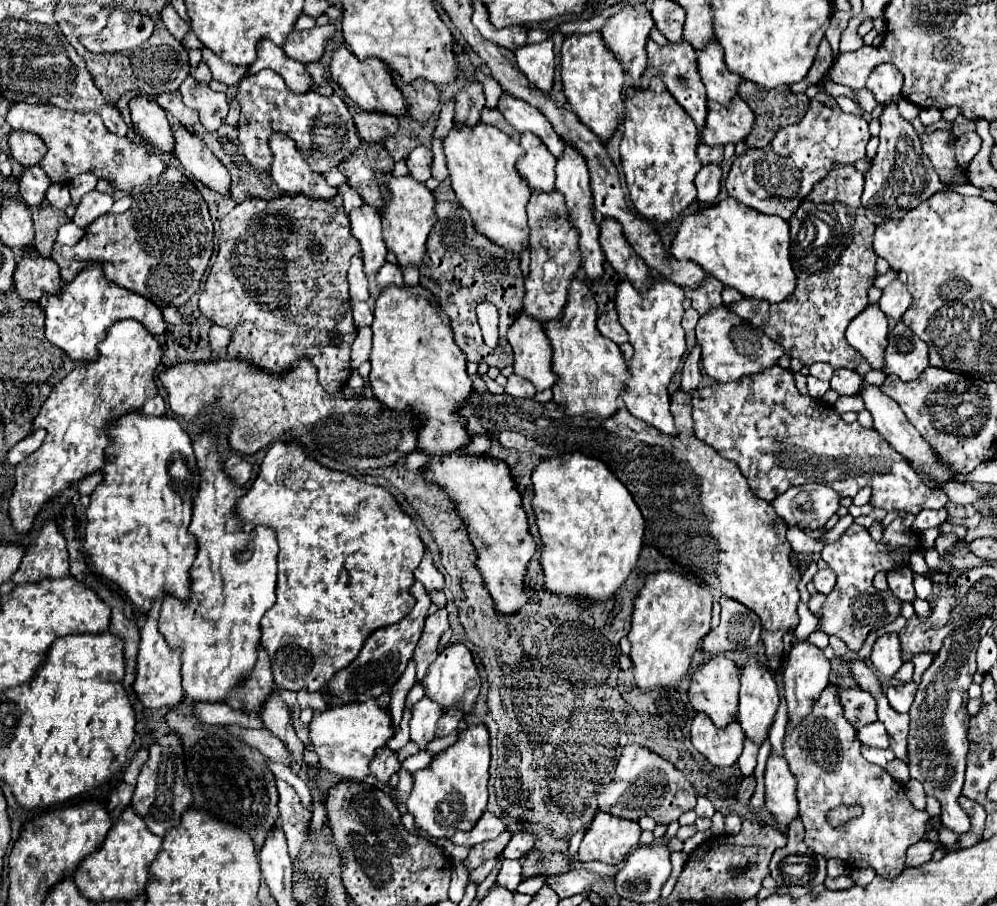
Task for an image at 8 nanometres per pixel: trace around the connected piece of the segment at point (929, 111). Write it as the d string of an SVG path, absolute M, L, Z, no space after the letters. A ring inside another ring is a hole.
M923 108L923 110L919 112L919 120L921 120L925 126L931 126L931 124L935 124L935 122L941 120L941 112L939 112L937 108Z

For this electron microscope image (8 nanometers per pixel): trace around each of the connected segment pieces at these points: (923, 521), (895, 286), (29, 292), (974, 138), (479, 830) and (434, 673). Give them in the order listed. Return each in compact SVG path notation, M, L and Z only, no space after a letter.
M941 508L941 510L921 510L917 516L915 516L915 522L913 522L913 530L915 532L925 532L927 528L935 528L939 524L943 524L947 518L947 510Z
M899 278L893 280L887 288L883 288L879 308L885 312L887 318L901 320L901 316L907 312L909 306L911 306L911 294Z
M33 248L33 256L21 256L17 260L13 282L25 300L39 300L45 292L57 294L61 290L59 266Z
M967 132L963 134L957 144L955 144L955 160L959 168L969 166L969 162L973 160L973 156L979 152L981 148L981 136L977 132Z
M483 812L479 822L473 826L473 830L469 830L469 832L455 832L453 838L449 838L449 840L453 844L461 844L461 846L475 846L475 844L481 844L485 840L497 838L505 830L507 830L507 824L501 818L497 818L491 812Z
M453 644L449 648L445 648L443 652L439 652L437 660L429 666L427 676L419 682L425 688L425 696L433 702L437 702L443 712L451 710L451 708L459 708L463 710L463 714L471 714L477 696L479 696L479 688L481 688L481 678L477 674L477 666L473 662L473 656L469 652L469 648L465 644Z

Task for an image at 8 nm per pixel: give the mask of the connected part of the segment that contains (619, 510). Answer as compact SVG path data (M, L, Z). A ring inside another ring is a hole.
M563 454L563 456L553 456L553 458L547 458L547 460L541 460L533 474L531 474L531 488L533 488L533 500L531 500L531 506L533 506L533 512L535 512L535 522L539 526L539 536L541 536L541 556L539 556L539 564L541 564L541 570L543 570L543 576L545 576L545 588L557 596L567 596L567 598L575 598L575 596L583 596L587 600L607 600L609 596L613 596L617 592L617 588L627 580L627 576L631 574L631 570L635 568L637 564L637 558L639 558L639 552L641 552L641 538L643 538L643 516L635 504L635 500L629 496L629 490L613 476L613 472L597 458L589 458L589 456L577 456L575 454Z

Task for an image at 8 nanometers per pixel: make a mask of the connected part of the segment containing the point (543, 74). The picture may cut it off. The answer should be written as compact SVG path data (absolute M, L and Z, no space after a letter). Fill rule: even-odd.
M551 40L539 44L527 44L525 48L515 50L515 58L519 70L533 86L537 86L543 92L551 90L555 74L555 56Z

